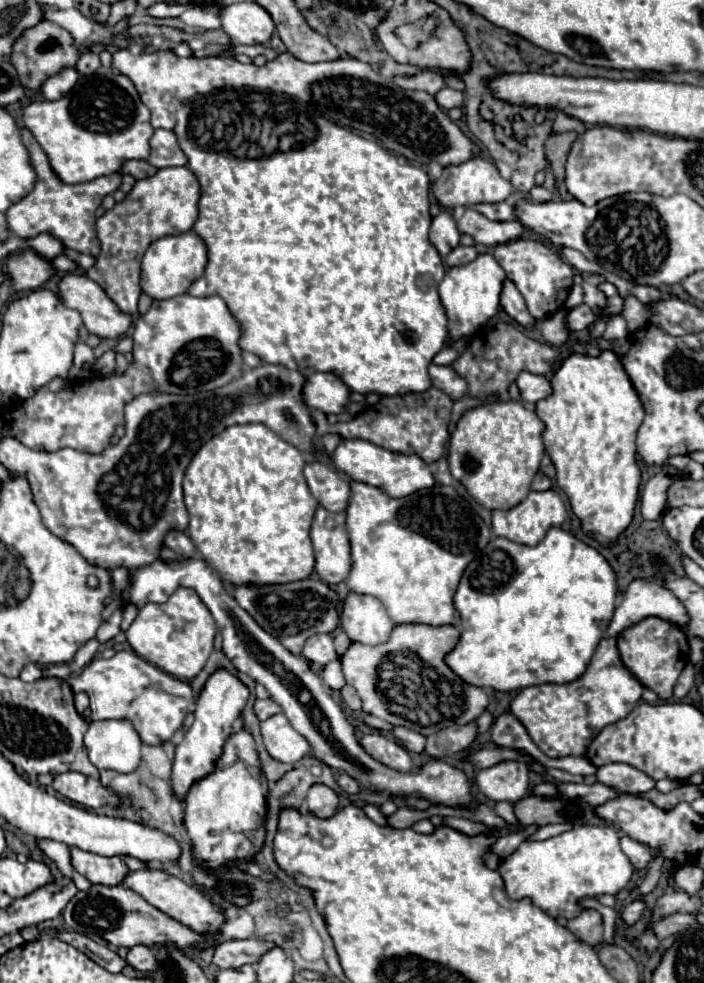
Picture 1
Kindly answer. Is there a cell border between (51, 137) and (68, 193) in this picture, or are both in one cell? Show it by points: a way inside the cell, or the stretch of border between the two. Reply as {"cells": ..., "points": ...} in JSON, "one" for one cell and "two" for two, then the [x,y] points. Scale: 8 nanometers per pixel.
{"cells":"two","points":[[26,127],[38,141],[38,144],[40,144],[45,155],[48,157],[52,170],[54,170],[56,176],[64,184],[81,184],[93,180]]}

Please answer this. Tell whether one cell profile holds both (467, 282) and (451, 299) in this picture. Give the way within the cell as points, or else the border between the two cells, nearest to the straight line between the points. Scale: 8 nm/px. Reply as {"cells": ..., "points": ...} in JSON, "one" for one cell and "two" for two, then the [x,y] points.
{"cells":"one","points":[[459,291]]}

